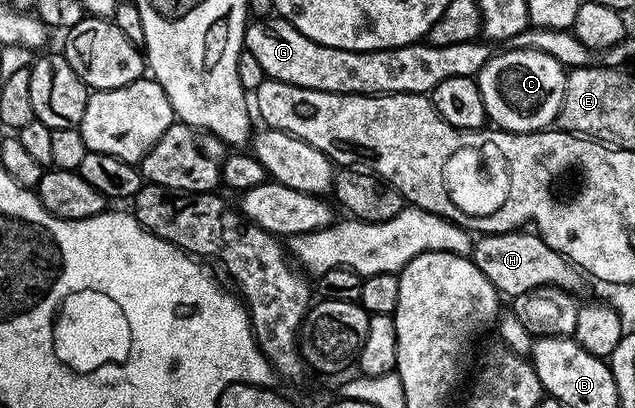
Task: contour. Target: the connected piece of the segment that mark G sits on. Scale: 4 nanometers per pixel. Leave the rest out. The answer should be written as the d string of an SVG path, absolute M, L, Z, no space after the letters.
M279 17L257 19L249 22L244 28L244 50L254 53L254 57L262 64L265 76L277 79L290 85L298 85L306 89L332 91L335 95L423 95L431 93L446 77L476 77L487 65L494 51L487 42L473 41L433 47L421 41L411 47L395 47L389 51L347 51L334 49L321 43L316 43L310 37L303 35L294 25Z

